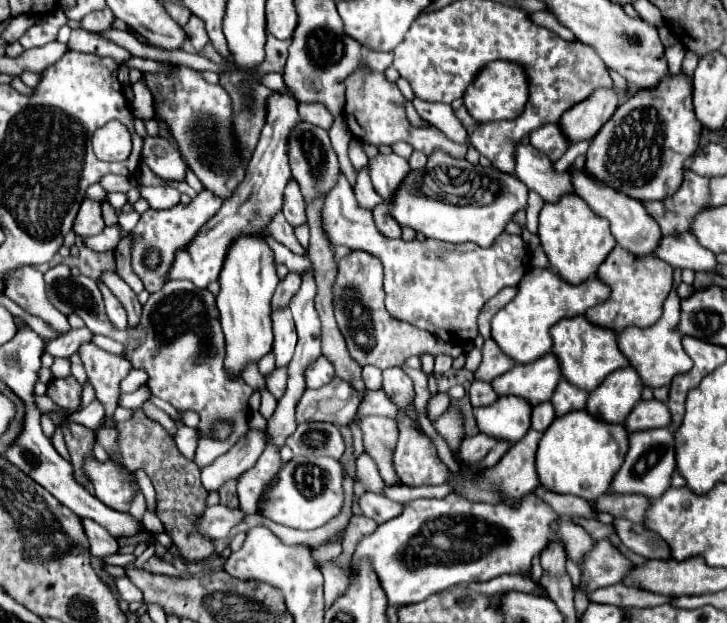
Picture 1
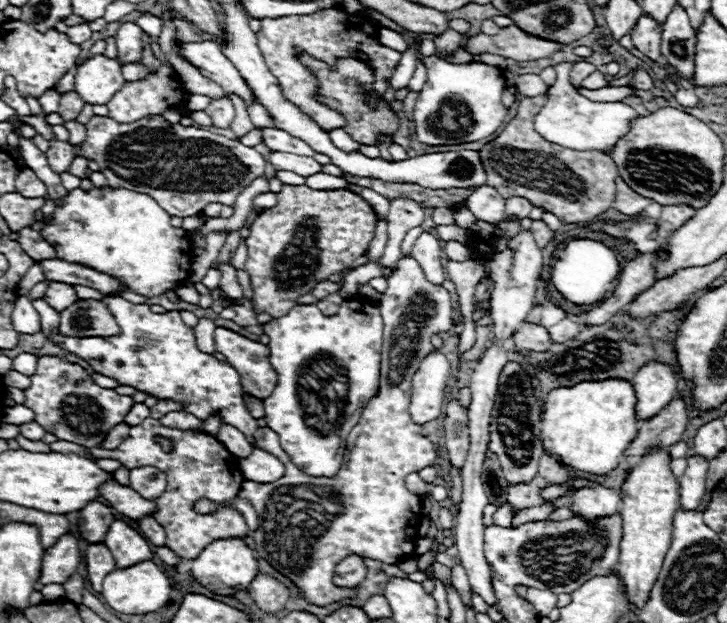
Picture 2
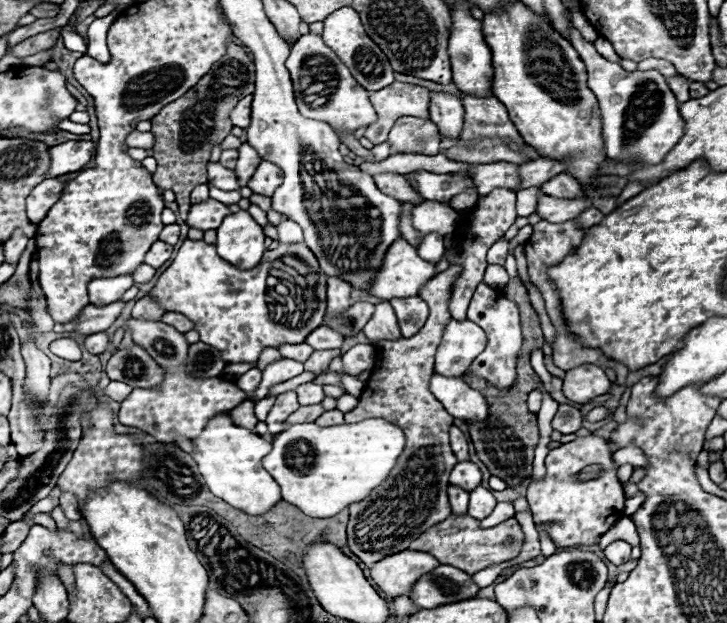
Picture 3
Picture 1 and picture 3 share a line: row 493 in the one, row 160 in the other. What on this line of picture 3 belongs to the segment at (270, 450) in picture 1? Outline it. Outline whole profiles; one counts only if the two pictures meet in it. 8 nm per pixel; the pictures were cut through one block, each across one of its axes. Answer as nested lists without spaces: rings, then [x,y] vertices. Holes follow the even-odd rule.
[[[244,142],[244,144],[238,148],[236,176],[238,176],[240,186],[246,186],[246,182],[250,180],[252,172],[258,168],[258,164],[260,164],[260,162],[262,162],[262,158],[258,156],[258,152],[256,152],[248,142]]]

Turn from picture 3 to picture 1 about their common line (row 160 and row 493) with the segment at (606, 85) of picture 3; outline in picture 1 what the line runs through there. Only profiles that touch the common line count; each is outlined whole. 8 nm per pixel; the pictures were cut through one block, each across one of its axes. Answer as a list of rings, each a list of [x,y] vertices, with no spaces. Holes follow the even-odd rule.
[[[654,428],[654,430],[640,430],[630,434],[630,450],[626,460],[612,482],[612,492],[622,494],[642,494],[642,496],[660,496],[670,488],[670,476],[676,468],[674,460],[674,436],[670,428]]]

